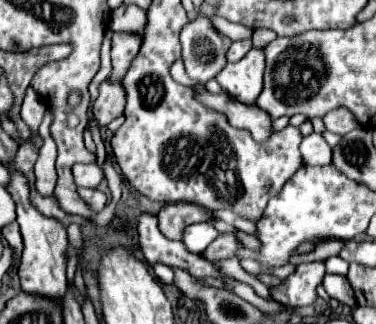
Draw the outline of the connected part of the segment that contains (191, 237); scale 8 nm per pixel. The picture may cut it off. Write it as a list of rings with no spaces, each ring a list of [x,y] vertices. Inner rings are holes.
[[[200,222],[200,224],[190,224],[184,232],[184,242],[186,248],[194,254],[202,254],[210,242],[214,242],[218,236],[218,230],[208,224],[208,222]]]

